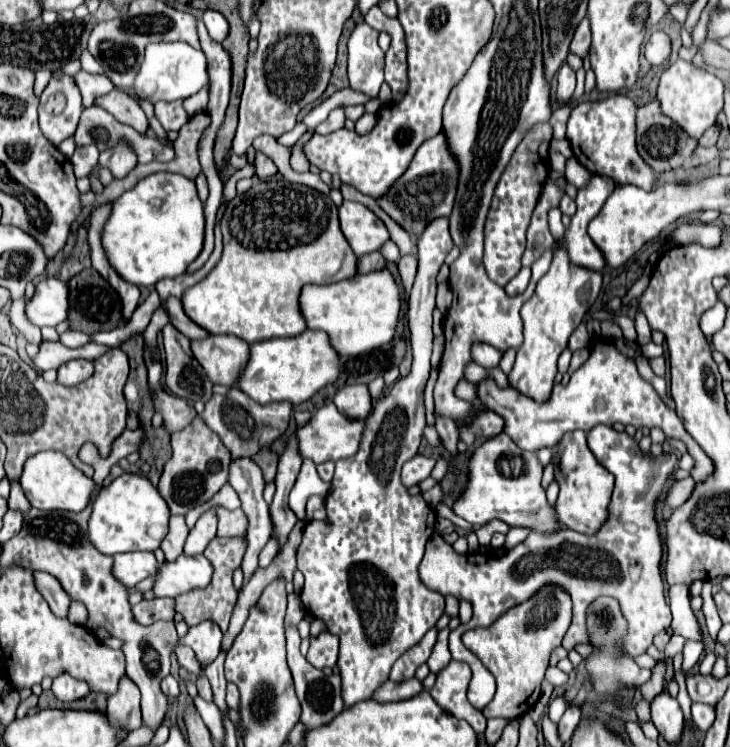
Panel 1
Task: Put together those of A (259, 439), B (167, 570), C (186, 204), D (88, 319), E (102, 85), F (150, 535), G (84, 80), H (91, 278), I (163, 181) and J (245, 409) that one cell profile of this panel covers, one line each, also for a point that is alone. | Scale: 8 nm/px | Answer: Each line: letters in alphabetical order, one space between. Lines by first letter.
A J
B
C I
D H
E G
F

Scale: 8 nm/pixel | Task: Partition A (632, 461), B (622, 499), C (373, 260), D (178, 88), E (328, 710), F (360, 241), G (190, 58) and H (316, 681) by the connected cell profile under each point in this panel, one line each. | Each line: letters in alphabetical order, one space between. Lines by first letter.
A B
C
D G
E H
F

